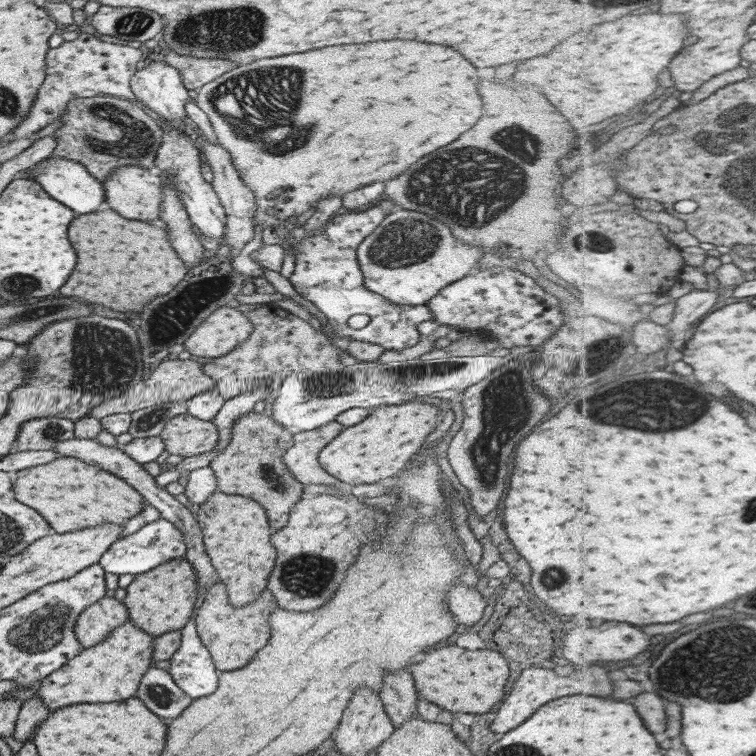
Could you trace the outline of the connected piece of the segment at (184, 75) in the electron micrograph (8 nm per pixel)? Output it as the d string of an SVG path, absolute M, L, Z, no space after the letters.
M170 50L165 54L164 62L179 72L181 82L187 90L196 90L235 66L235 62L231 60L179 56Z

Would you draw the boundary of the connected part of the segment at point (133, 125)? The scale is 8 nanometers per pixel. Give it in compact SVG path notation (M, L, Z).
M95 95L71 101L59 118L62 125L53 132L55 145L52 155L78 163L97 181L105 181L106 177L123 166L137 166L153 171L155 158L161 146L161 128L157 119L137 103L121 97Z

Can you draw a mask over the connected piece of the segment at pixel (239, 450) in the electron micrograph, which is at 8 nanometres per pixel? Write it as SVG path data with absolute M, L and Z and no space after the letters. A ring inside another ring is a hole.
M249 410L247 414L239 416L233 422L230 441L222 452L213 457L208 464L213 476L215 476L216 490L223 492L223 494L237 494L237 496L251 498L251 500L260 504L267 516L270 530L275 533L279 528L285 526L287 512L290 512L294 504L306 499L302 494L302 484L289 473L289 469L285 468L285 463L281 458L282 454L293 444L292 435L291 431L287 431L282 426L279 426L275 420L271 420L269 414Z

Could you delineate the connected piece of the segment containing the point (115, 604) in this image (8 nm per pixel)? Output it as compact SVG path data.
M104 595L77 616L73 626L75 639L82 648L91 648L103 643L117 626L125 624L128 619L128 612L122 601Z

